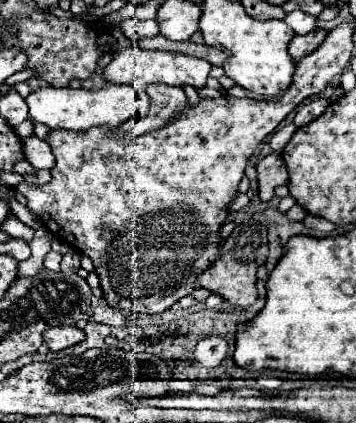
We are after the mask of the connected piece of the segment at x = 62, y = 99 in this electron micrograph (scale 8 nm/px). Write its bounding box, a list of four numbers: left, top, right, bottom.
[25,85,139,131]

